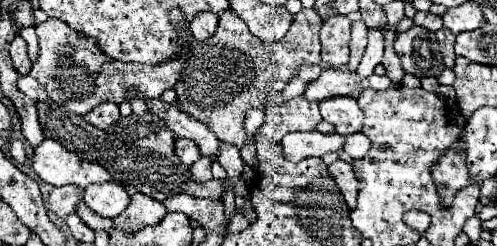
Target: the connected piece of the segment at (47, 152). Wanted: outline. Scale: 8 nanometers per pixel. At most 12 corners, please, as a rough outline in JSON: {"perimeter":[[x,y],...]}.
{"perimeter":[[43,140],[31,168],[53,186],[117,182],[101,164]]}

